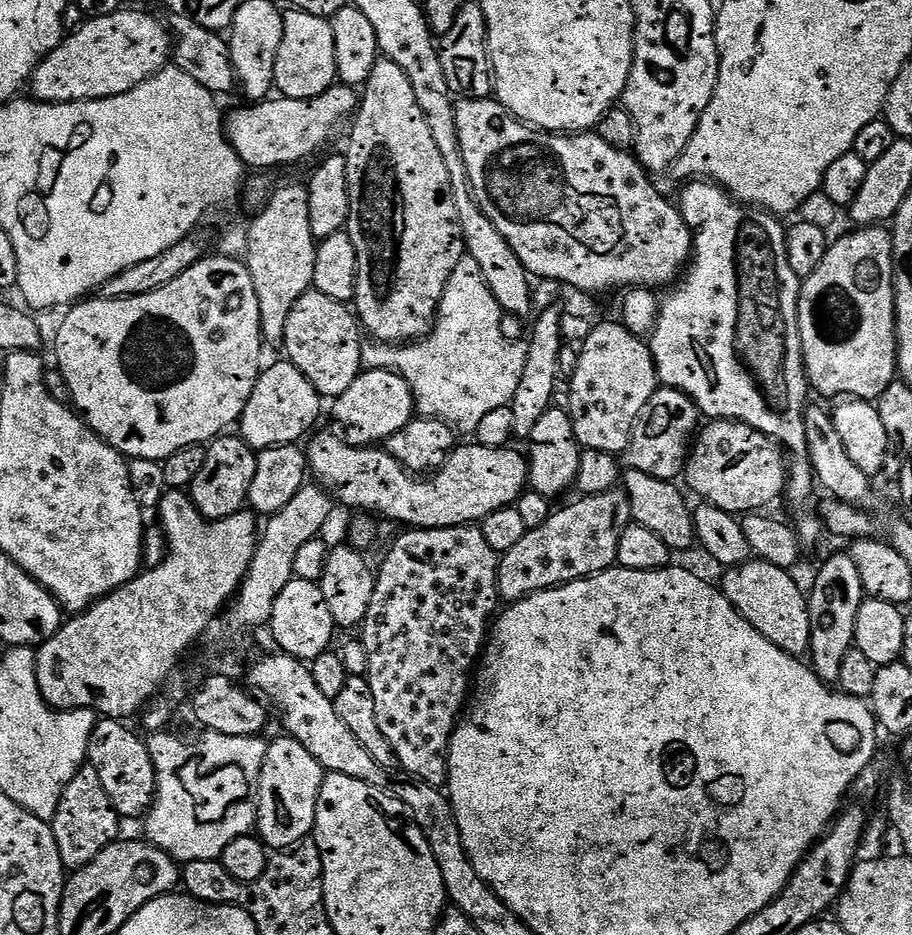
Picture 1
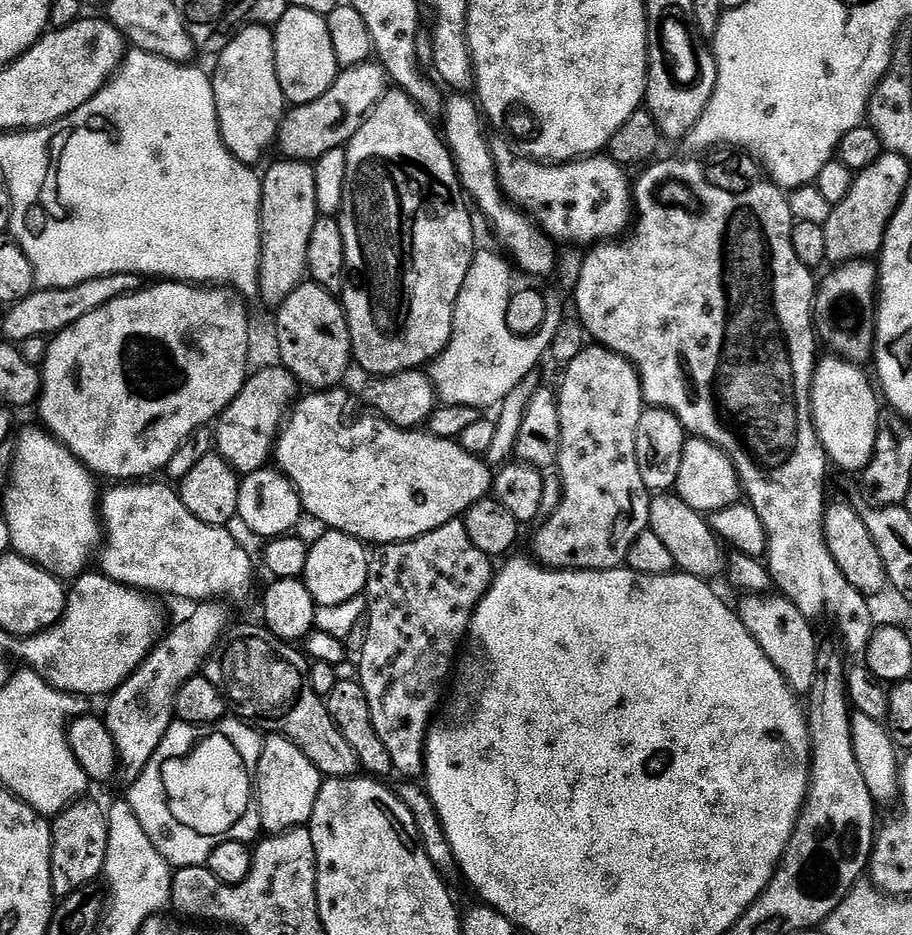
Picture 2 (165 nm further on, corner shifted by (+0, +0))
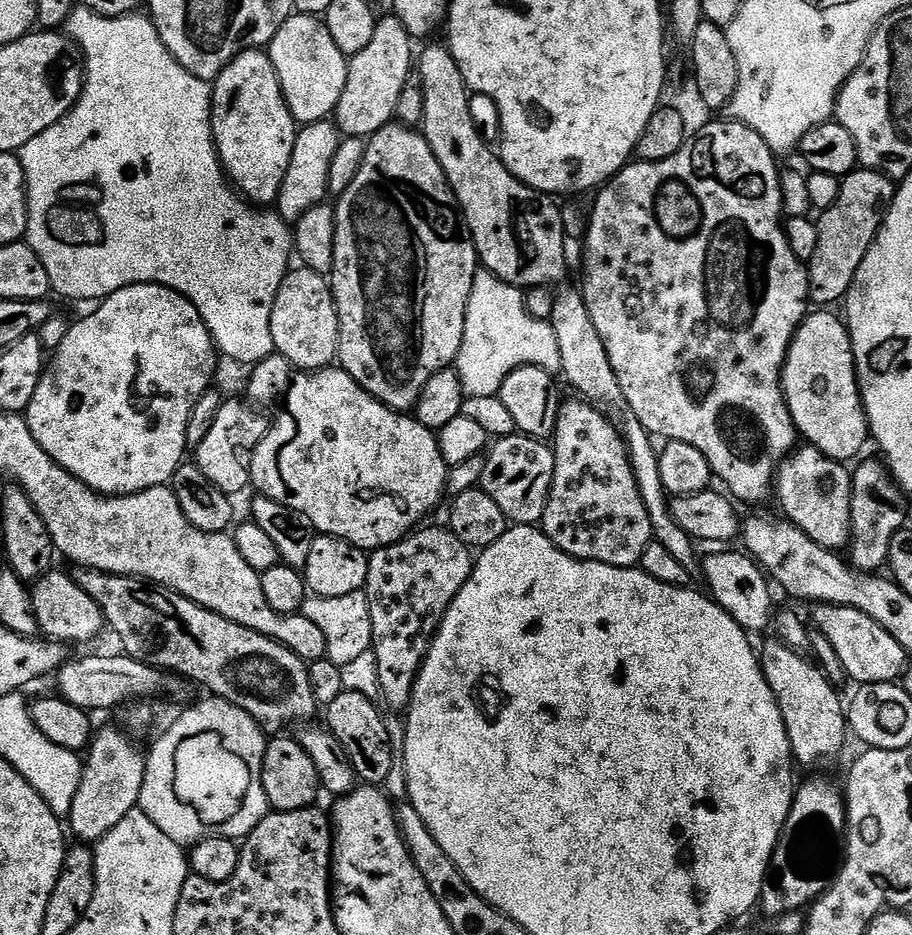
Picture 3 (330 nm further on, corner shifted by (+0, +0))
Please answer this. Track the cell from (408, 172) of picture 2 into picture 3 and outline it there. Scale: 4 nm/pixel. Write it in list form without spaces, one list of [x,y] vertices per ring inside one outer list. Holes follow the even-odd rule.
[[[393,122],[374,133],[367,141],[367,146],[366,154],[362,158],[362,166],[358,166],[358,174],[354,174],[354,182],[350,182],[350,186],[334,204],[336,233],[334,234],[334,266],[330,273],[330,283],[340,323],[338,364],[375,400],[380,400],[387,408],[401,414],[408,414],[419,403],[426,382],[430,382],[430,378],[434,378],[434,374],[451,369],[456,363],[456,355],[462,346],[462,334],[466,326],[466,310],[470,302],[474,278],[478,271],[478,257],[472,235],[468,232],[468,225],[464,222],[464,213],[460,211],[460,204],[456,200],[454,190],[449,186],[442,166],[438,166],[438,158],[434,158],[434,150],[430,150],[424,135],[411,127]]]

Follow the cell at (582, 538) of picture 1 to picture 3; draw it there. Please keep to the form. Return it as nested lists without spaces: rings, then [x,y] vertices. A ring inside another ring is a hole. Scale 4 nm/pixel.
[[[571,399],[561,403],[556,423],[554,482],[542,531],[558,550],[575,560],[635,568],[653,539],[650,518],[628,457],[628,445],[619,428],[595,404]]]

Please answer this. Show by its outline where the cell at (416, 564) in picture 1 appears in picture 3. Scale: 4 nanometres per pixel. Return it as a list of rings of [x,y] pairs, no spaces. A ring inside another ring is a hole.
[[[447,527],[423,528],[413,531],[396,544],[375,549],[368,557],[366,591],[370,602],[372,648],[377,654],[380,691],[384,700],[388,699],[400,710],[407,709],[408,703],[412,701],[416,675],[428,656],[432,640],[444,621],[448,607],[452,605],[454,598],[458,598],[458,590],[466,586],[474,563],[473,553]]]

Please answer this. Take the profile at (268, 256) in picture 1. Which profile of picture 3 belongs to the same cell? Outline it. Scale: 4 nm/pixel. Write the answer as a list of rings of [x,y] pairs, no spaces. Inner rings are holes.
[[[331,119],[305,124],[297,131],[294,154],[290,154],[290,166],[286,166],[286,178],[282,178],[280,193],[274,208],[283,220],[295,222],[306,210],[325,203],[329,199],[330,162],[338,154],[342,133]]]

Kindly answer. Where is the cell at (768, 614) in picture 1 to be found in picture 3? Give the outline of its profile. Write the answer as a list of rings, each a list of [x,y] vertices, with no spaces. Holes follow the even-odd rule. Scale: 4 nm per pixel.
[[[772,638],[772,641],[765,646],[764,652],[762,648],[762,655],[760,656],[760,666],[764,669],[764,677],[770,686],[770,690],[774,694],[774,698],[778,702],[778,706],[782,710],[782,722],[786,722],[786,734],[790,738],[790,746],[792,747],[792,755],[797,765],[805,764],[806,767],[812,768],[815,764],[820,764],[823,760],[832,760],[844,748],[844,739],[849,739],[850,729],[848,727],[848,718],[846,715],[845,701],[840,701],[840,696],[836,693],[836,688],[830,681],[824,677],[824,672],[820,668],[815,668],[810,661],[807,660],[807,655],[796,652],[793,648],[788,648],[785,644],[780,643],[779,639]]]

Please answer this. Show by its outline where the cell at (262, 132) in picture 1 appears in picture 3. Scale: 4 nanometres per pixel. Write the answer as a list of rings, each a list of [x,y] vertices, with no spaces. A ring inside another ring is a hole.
[[[388,14],[385,20],[383,17],[377,23],[370,46],[366,46],[362,54],[349,59],[346,90],[342,90],[342,98],[334,113],[334,123],[345,137],[370,138],[378,130],[393,123],[398,98],[414,68],[412,44],[413,39],[402,22],[395,15]]]

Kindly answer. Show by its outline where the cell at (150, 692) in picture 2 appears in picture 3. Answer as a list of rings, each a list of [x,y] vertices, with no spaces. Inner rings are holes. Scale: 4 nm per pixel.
[[[104,728],[92,737],[82,764],[84,773],[80,779],[80,789],[78,794],[74,794],[74,806],[66,818],[71,835],[73,832],[77,841],[95,842],[102,839],[110,830],[114,830],[114,826],[118,826],[118,822],[122,822],[122,818],[126,818],[126,814],[130,814],[130,810],[139,805],[146,756],[136,749],[135,742],[127,736],[129,733],[124,732]]]

